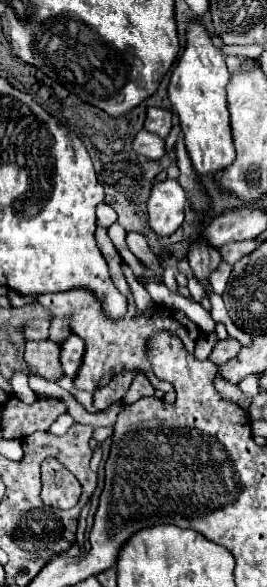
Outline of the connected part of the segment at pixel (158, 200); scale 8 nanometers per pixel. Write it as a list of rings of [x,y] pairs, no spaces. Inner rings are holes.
[[[164,180],[152,186],[148,200],[148,224],[158,236],[174,234],[184,220],[186,192],[178,180]]]

